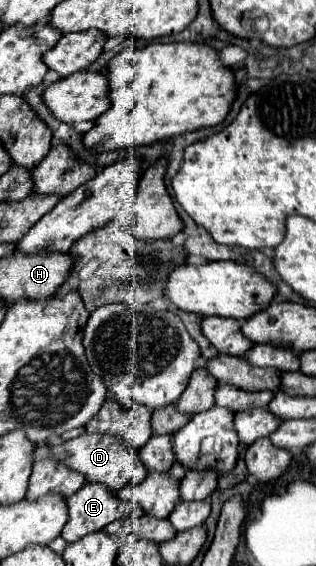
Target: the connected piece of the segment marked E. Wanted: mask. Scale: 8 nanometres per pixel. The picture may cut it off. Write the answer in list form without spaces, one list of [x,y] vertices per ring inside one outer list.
[[[99,482],[83,484],[75,496],[67,498],[67,506],[69,520],[61,532],[67,542],[81,540],[85,534],[105,528],[133,510],[133,502],[121,500],[117,494],[111,494],[107,486],[99,486]]]

